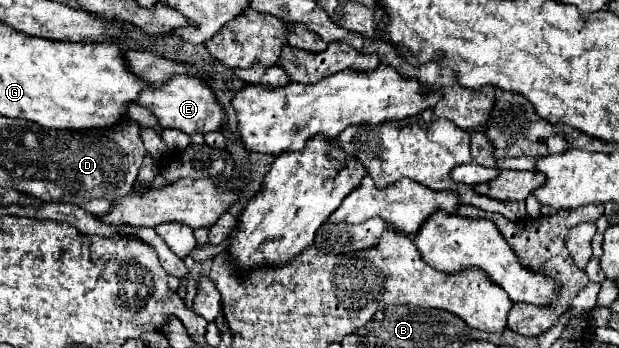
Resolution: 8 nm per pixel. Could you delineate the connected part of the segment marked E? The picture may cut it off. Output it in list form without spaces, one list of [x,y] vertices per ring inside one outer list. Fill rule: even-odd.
[[[172,76],[170,80],[166,80],[166,84],[148,86],[140,92],[138,104],[148,108],[158,118],[162,128],[176,128],[186,134],[214,132],[226,124],[222,108],[216,104],[216,98],[210,88],[192,76]]]

